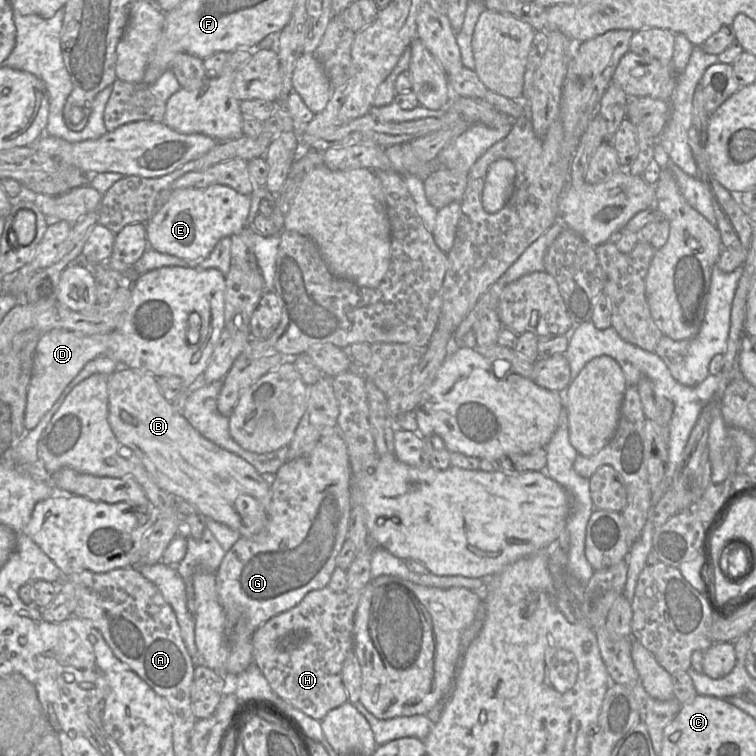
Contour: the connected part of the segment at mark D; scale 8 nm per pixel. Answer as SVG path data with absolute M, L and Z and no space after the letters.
M168 266L149 271L139 276L131 287L132 300L120 325L107 334L83 335L61 329L53 329L40 338L33 362L32 377L27 391L24 417L26 430L31 430L52 408L69 383L91 360L106 356L118 364L146 372L155 377L173 375L180 377L185 390L170 401L173 409L182 412L189 396L190 386L207 368L211 355L221 337L225 325L225 276L216 268Z

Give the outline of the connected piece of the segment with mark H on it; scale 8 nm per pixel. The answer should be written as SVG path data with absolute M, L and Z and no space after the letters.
M327 586L312 590L296 606L264 622L252 635L254 662L272 690L313 719L321 721L330 710L348 701L341 673L348 653L353 651L354 616L361 593L350 588L334 592Z

